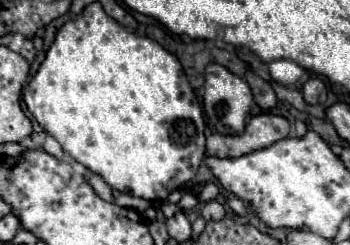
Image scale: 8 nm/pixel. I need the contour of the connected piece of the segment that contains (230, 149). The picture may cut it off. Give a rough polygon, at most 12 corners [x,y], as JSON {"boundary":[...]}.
{"boundary":[[260,113],[242,133],[212,133],[206,153],[238,157],[288,137],[282,115]]}

